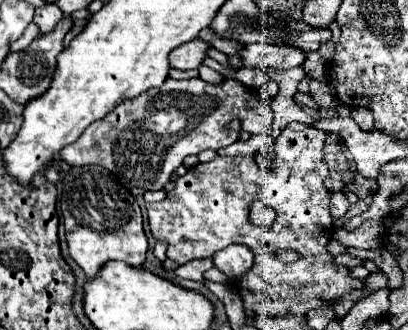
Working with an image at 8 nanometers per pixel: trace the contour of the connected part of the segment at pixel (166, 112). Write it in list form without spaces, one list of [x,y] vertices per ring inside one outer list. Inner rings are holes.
[[[167,78],[161,88],[147,90],[141,98],[133,98],[133,102],[123,102],[109,118],[89,126],[75,144],[61,150],[61,158],[69,166],[99,164],[111,170],[131,194],[145,194],[147,190],[161,190],[185,156],[209,148],[219,150],[237,142],[237,132],[225,128],[237,118],[245,132],[271,134],[273,112],[269,102],[241,82],[223,80],[221,84],[207,84],[201,78]],[[173,106],[187,106],[187,110],[183,112]]]

